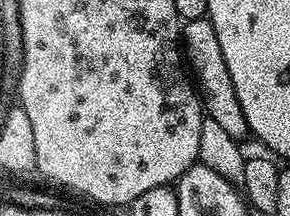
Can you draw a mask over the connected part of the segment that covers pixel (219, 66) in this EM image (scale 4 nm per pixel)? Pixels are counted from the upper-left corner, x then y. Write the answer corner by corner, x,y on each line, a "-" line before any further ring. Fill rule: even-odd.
207,17
184,22
182,26
182,50
184,58
188,61
206,116
227,131
235,140
239,141
243,139
243,136
247,137
249,132
246,117
235,97
230,76
227,75
227,63
223,60
223,53
219,48
214,25

